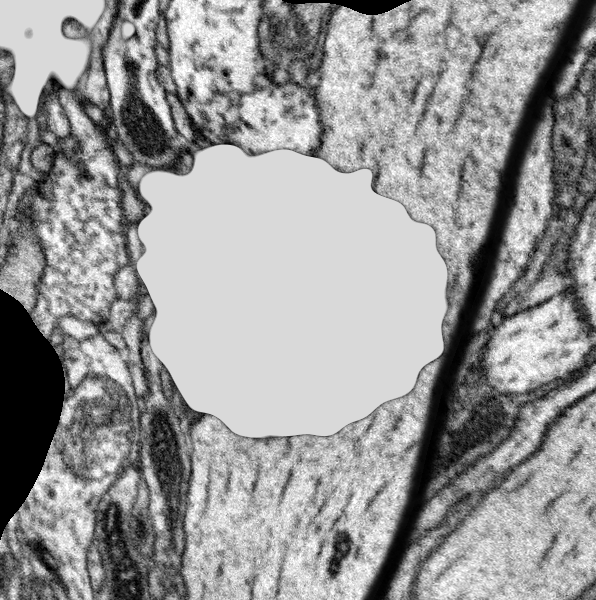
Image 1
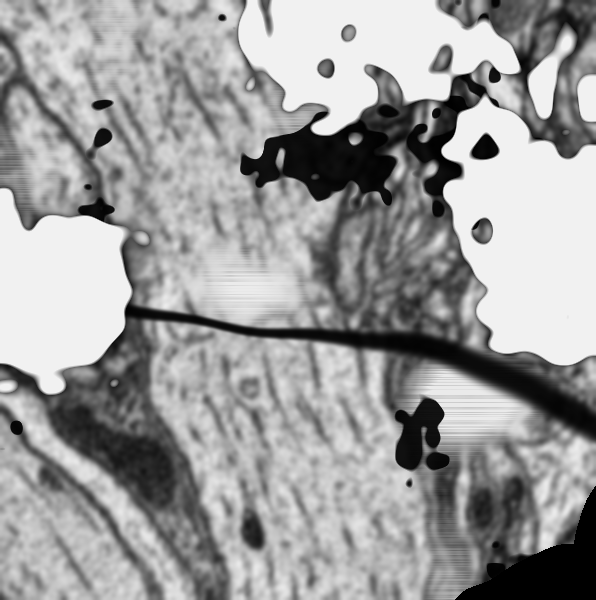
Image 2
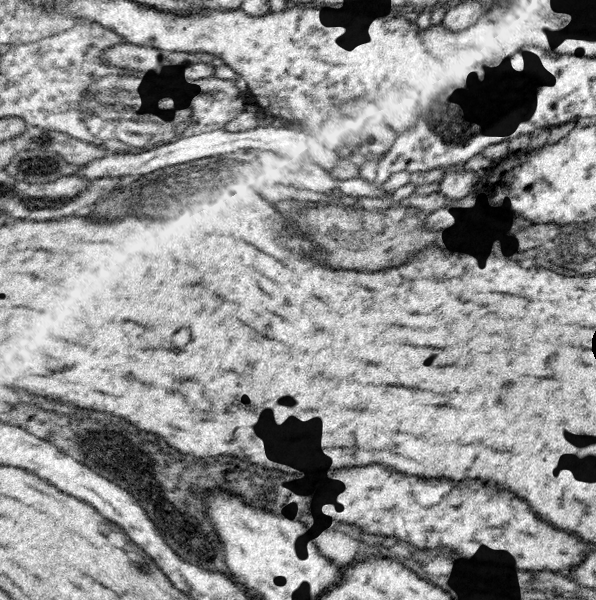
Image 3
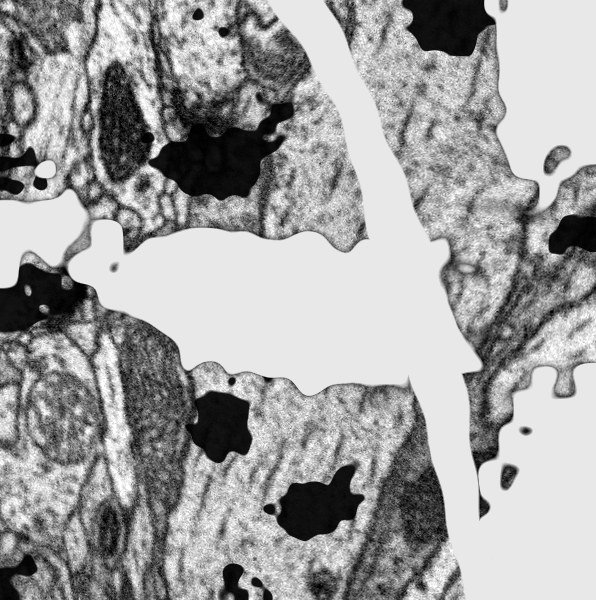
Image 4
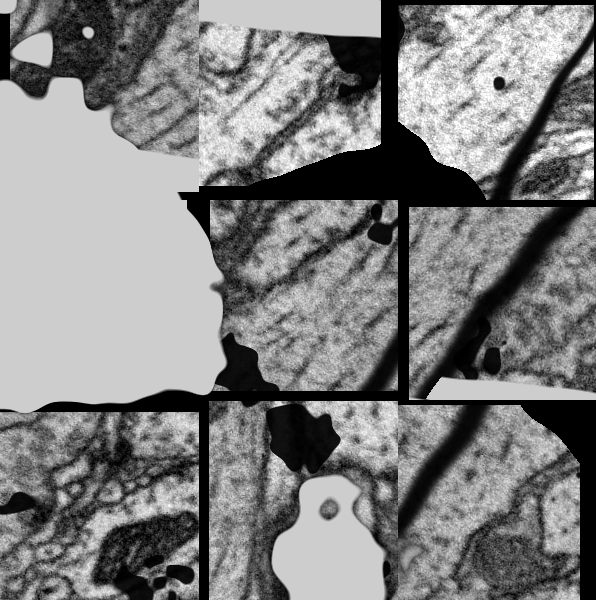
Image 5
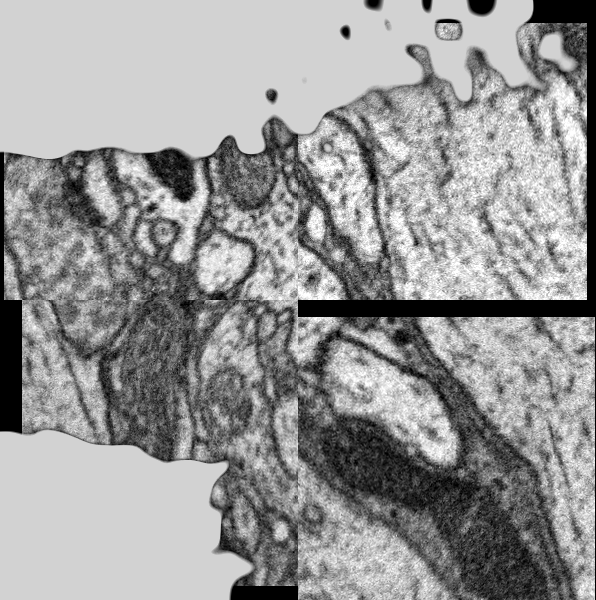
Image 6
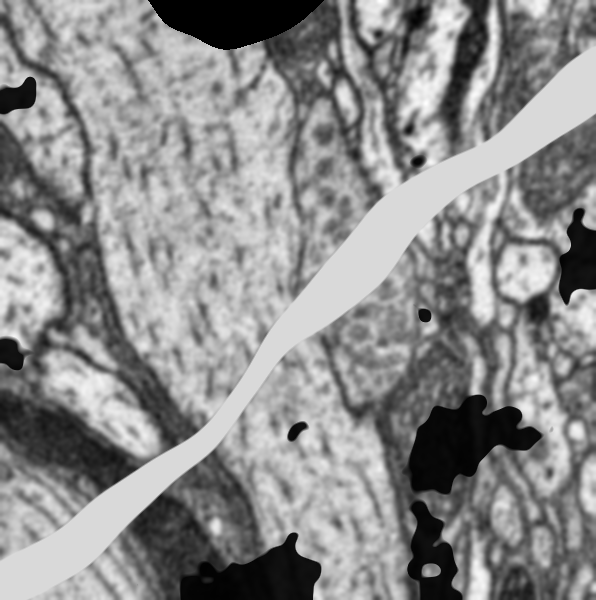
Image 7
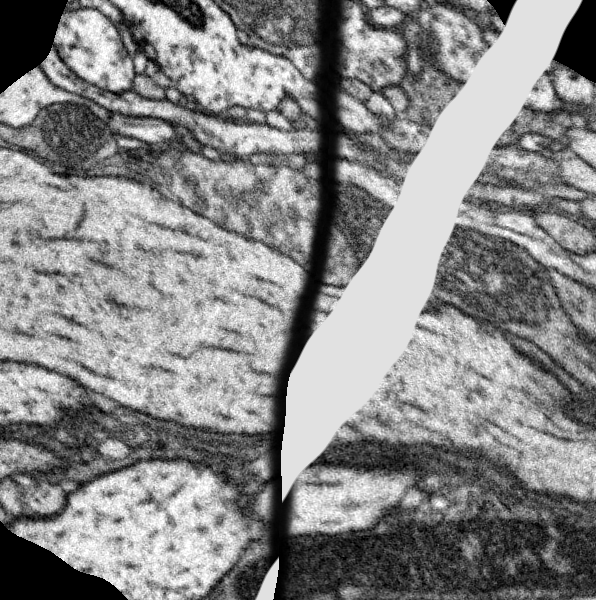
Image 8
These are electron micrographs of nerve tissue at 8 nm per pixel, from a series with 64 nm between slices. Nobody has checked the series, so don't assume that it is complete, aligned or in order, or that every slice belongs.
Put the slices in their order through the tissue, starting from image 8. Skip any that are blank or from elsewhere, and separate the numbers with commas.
8, 7, 6, 5, 4, 3, 2, 1

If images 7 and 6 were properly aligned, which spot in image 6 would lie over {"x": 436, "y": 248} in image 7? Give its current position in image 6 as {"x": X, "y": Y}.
{"x": 133, "y": 239}

